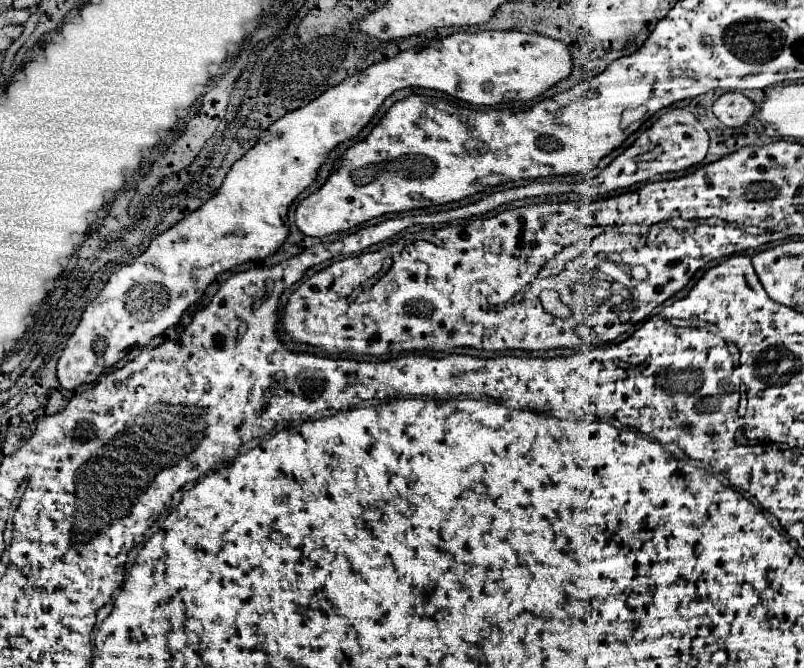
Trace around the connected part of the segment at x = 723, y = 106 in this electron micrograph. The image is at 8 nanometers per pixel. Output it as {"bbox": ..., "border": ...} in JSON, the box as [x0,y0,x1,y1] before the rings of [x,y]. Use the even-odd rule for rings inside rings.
{"bbox":[713,91,755,127],"border":[[[739,91],[723,93],[713,103],[713,115],[727,127],[741,127],[755,113],[755,105]]]}

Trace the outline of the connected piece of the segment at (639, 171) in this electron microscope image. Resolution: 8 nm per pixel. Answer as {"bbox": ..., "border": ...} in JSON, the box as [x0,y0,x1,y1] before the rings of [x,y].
{"bbox":[577,109,709,197],"border":[[[671,109],[665,115],[661,115],[651,129],[643,131],[639,139],[625,149],[609,167],[605,167],[595,179],[589,179],[585,183],[579,183],[577,189],[583,195],[597,197],[597,195],[609,195],[619,189],[627,189],[631,185],[637,185],[641,181],[649,181],[655,175],[661,173],[671,173],[671,171],[685,171],[695,165],[699,165],[709,147],[709,137],[703,125],[685,109]]]}

